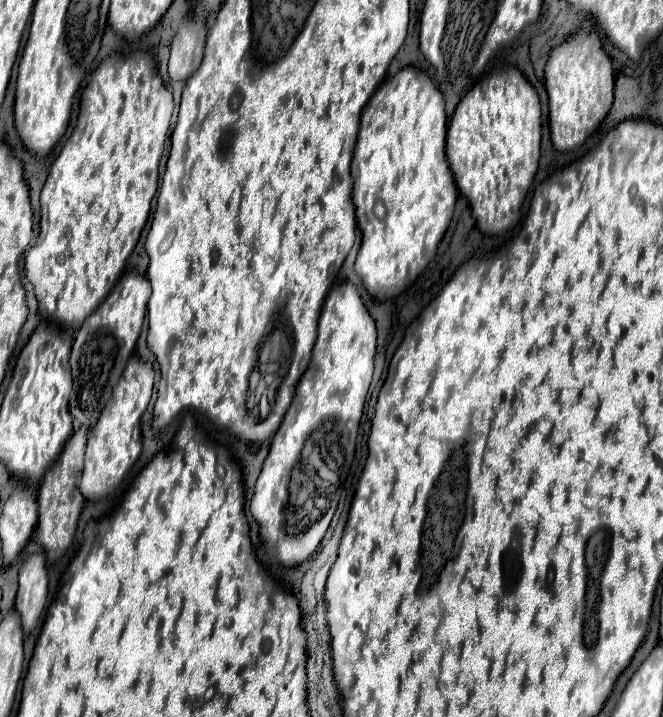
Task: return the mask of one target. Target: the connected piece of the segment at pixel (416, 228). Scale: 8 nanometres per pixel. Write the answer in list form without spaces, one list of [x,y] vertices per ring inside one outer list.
[[[404,67],[400,69],[394,77],[390,77],[388,81],[384,81],[378,91],[372,95],[372,99],[366,103],[364,111],[362,111],[362,123],[360,123],[360,133],[358,133],[358,143],[354,149],[354,159],[352,159],[352,177],[354,177],[354,189],[352,189],[352,201],[356,207],[356,221],[358,227],[362,231],[362,245],[356,257],[356,273],[362,277],[362,283],[366,285],[366,291],[378,299],[390,299],[400,295],[410,283],[416,281],[416,277],[428,267],[428,263],[434,259],[438,245],[452,221],[452,213],[454,213],[454,203],[458,197],[456,185],[454,185],[454,177],[446,159],[446,111],[444,111],[444,95],[436,89],[436,85],[432,83],[432,79],[414,69],[414,67]]]

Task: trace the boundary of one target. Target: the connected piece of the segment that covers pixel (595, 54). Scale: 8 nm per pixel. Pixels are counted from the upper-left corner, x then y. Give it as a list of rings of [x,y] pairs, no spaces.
[[[582,27],[550,53],[546,63],[546,91],[550,97],[550,133],[558,151],[570,151],[582,145],[604,121],[614,101],[614,69],[602,49],[596,31]]]

